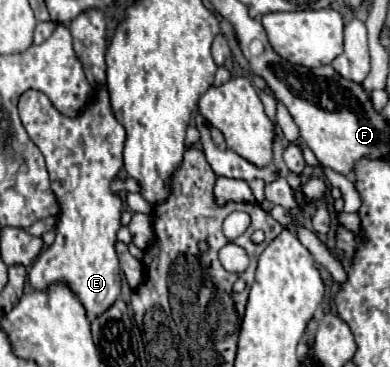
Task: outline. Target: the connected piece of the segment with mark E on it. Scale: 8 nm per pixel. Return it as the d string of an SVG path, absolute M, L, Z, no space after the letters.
M106 86L96 88L92 100L78 118L68 118L52 106L46 94L28 90L18 102L20 120L30 140L40 148L52 180L52 190L60 202L56 240L32 264L28 284L44 292L52 284L66 284L86 310L88 320L106 312L118 298L122 278L114 250L120 228L122 200L110 192L110 182L122 168L122 148L126 132L112 114Z

